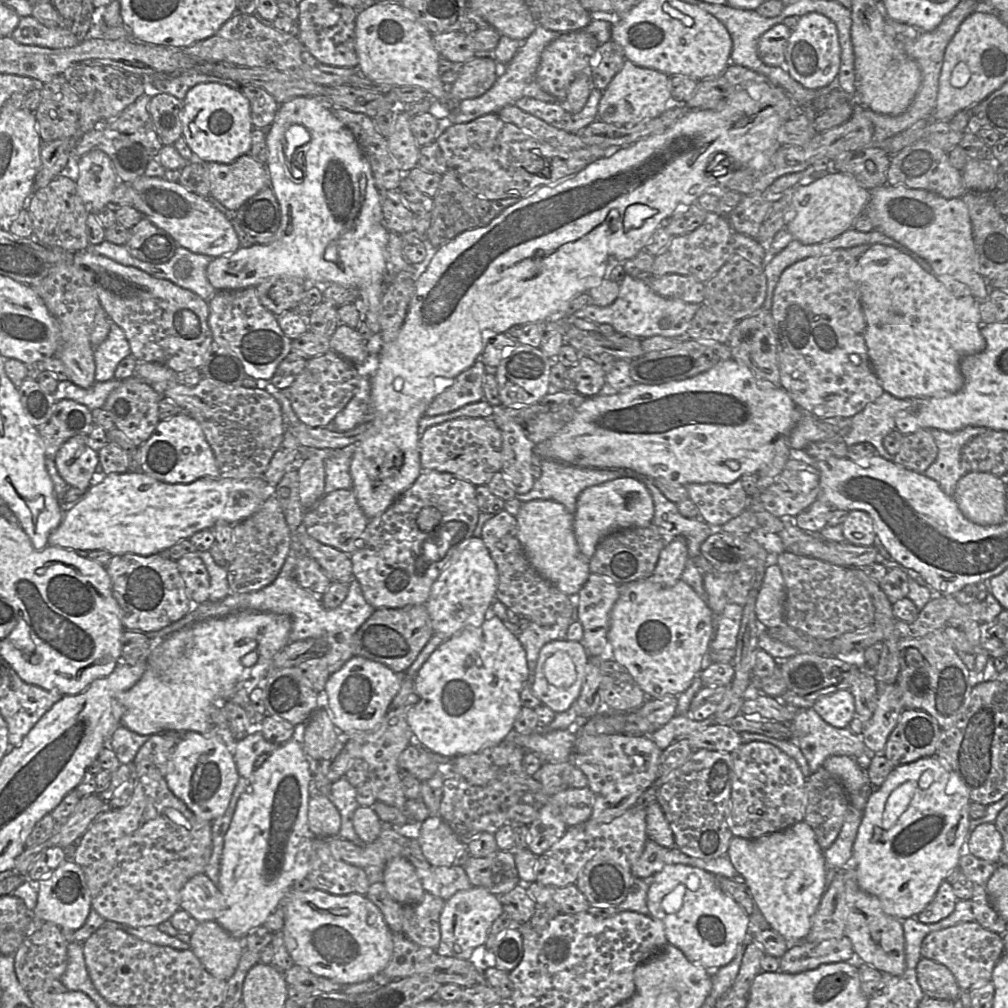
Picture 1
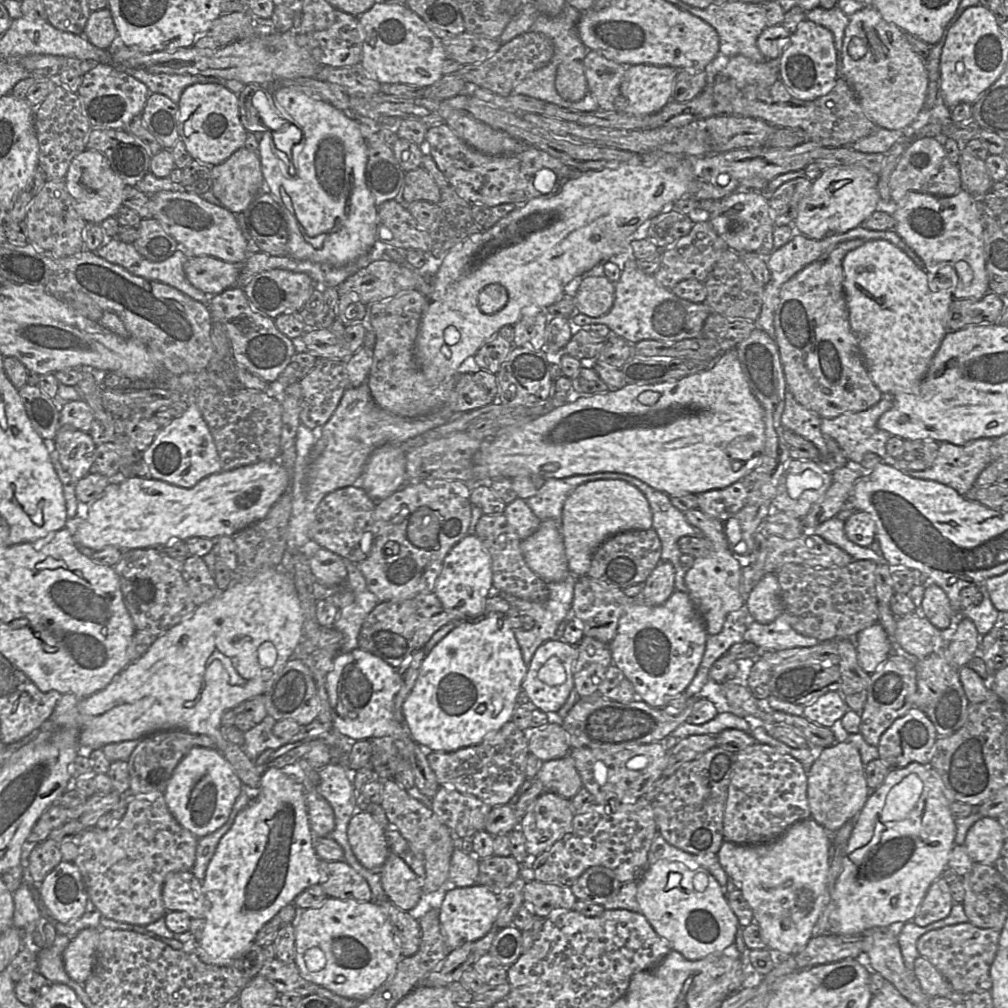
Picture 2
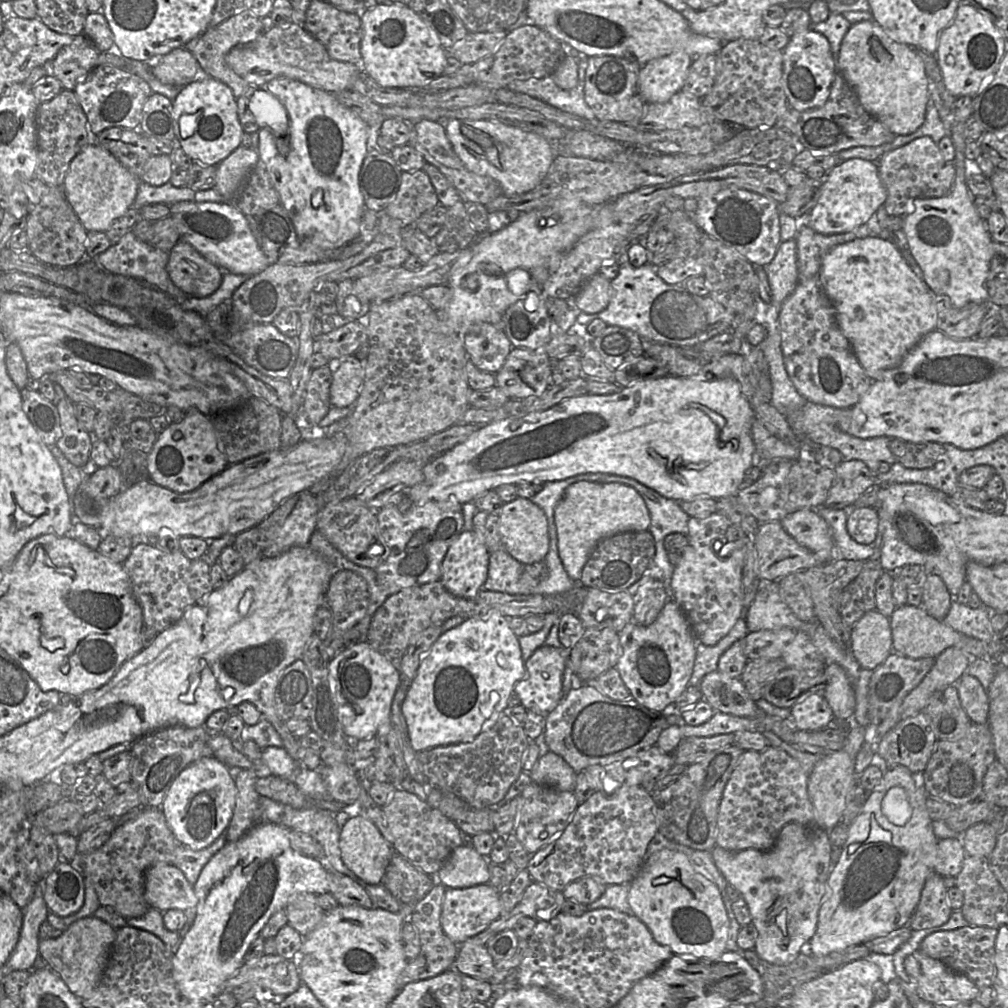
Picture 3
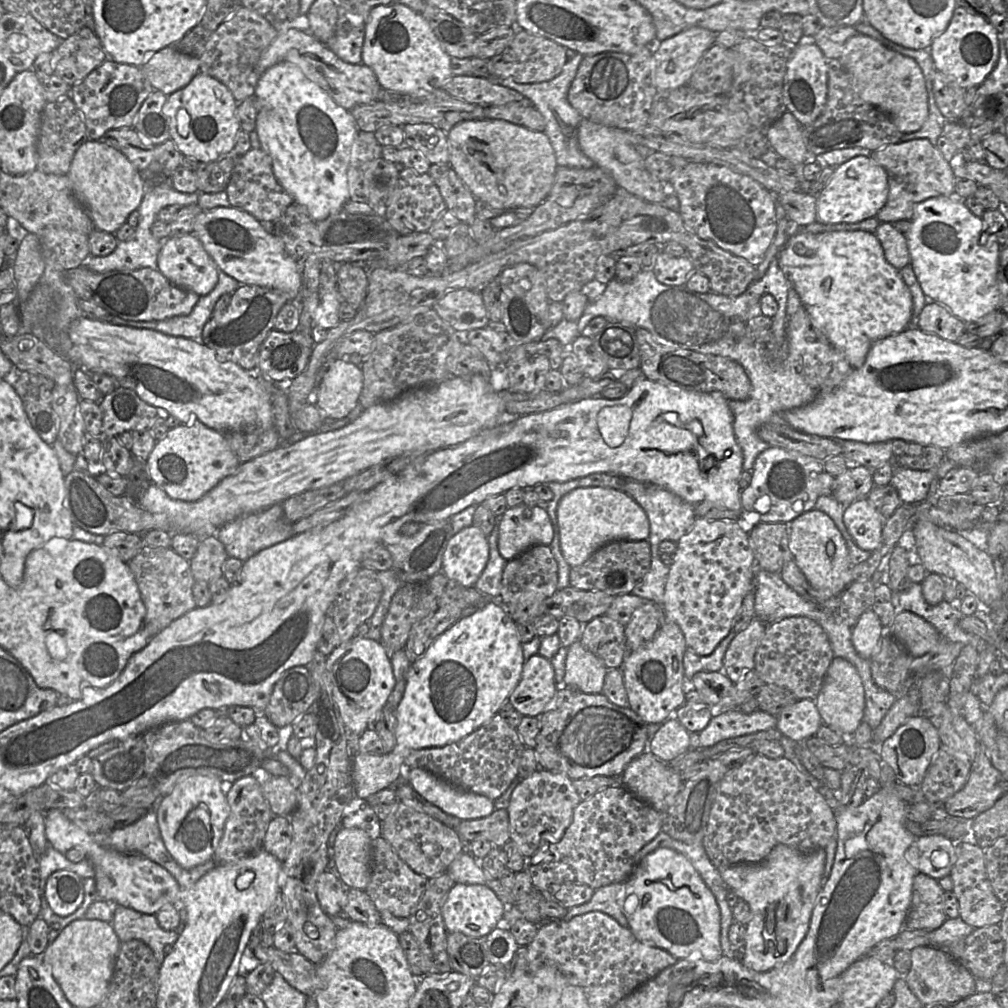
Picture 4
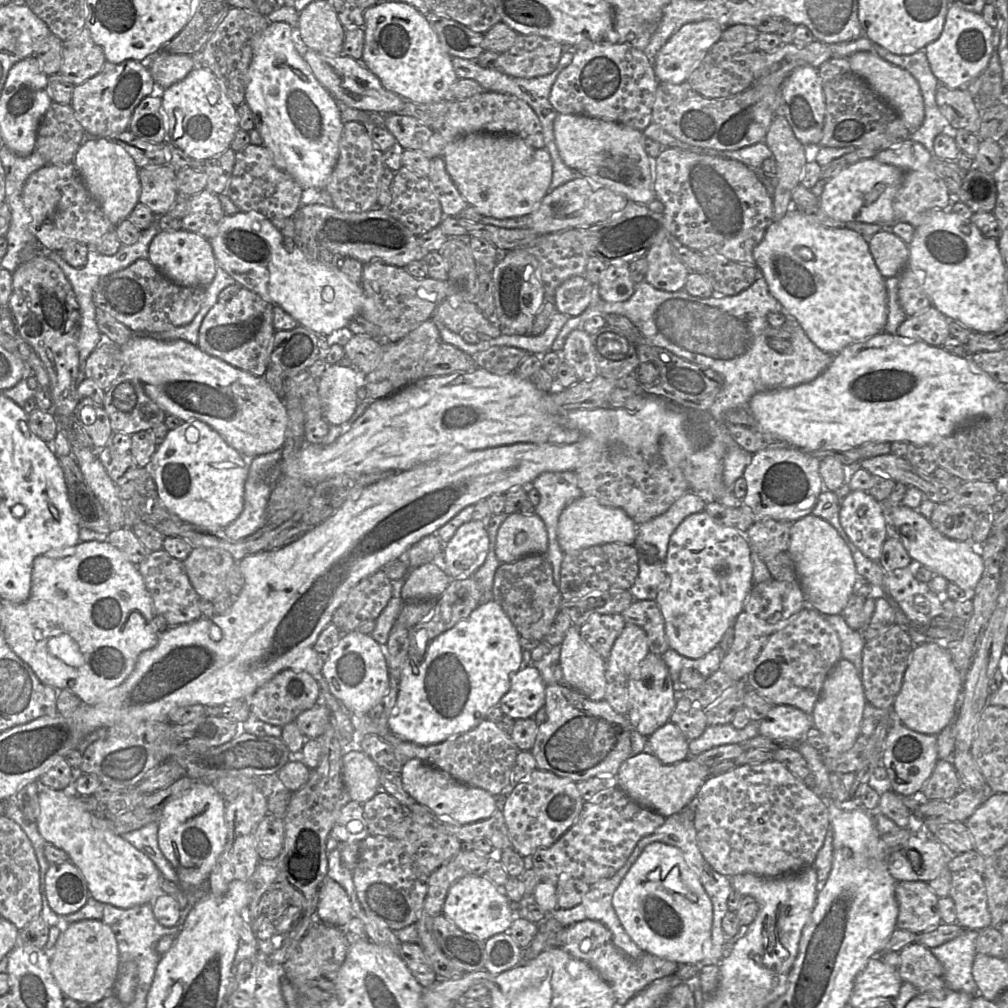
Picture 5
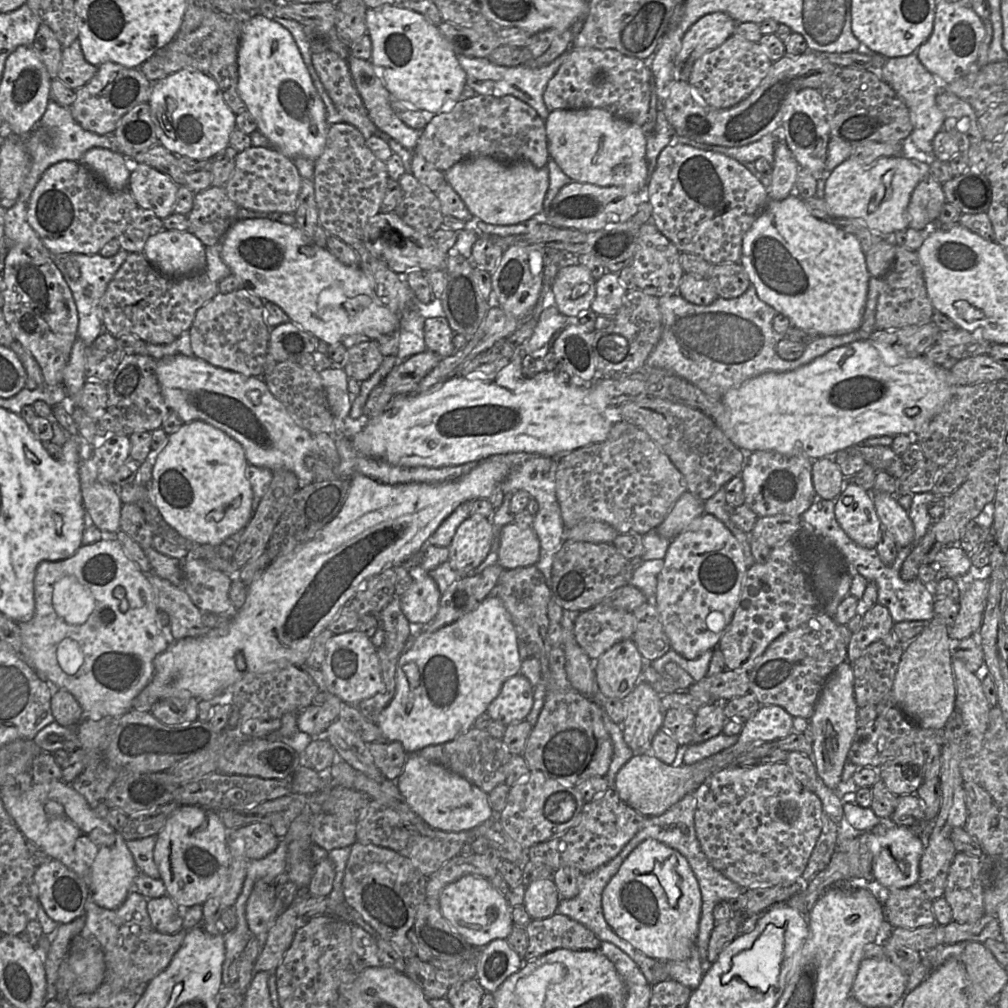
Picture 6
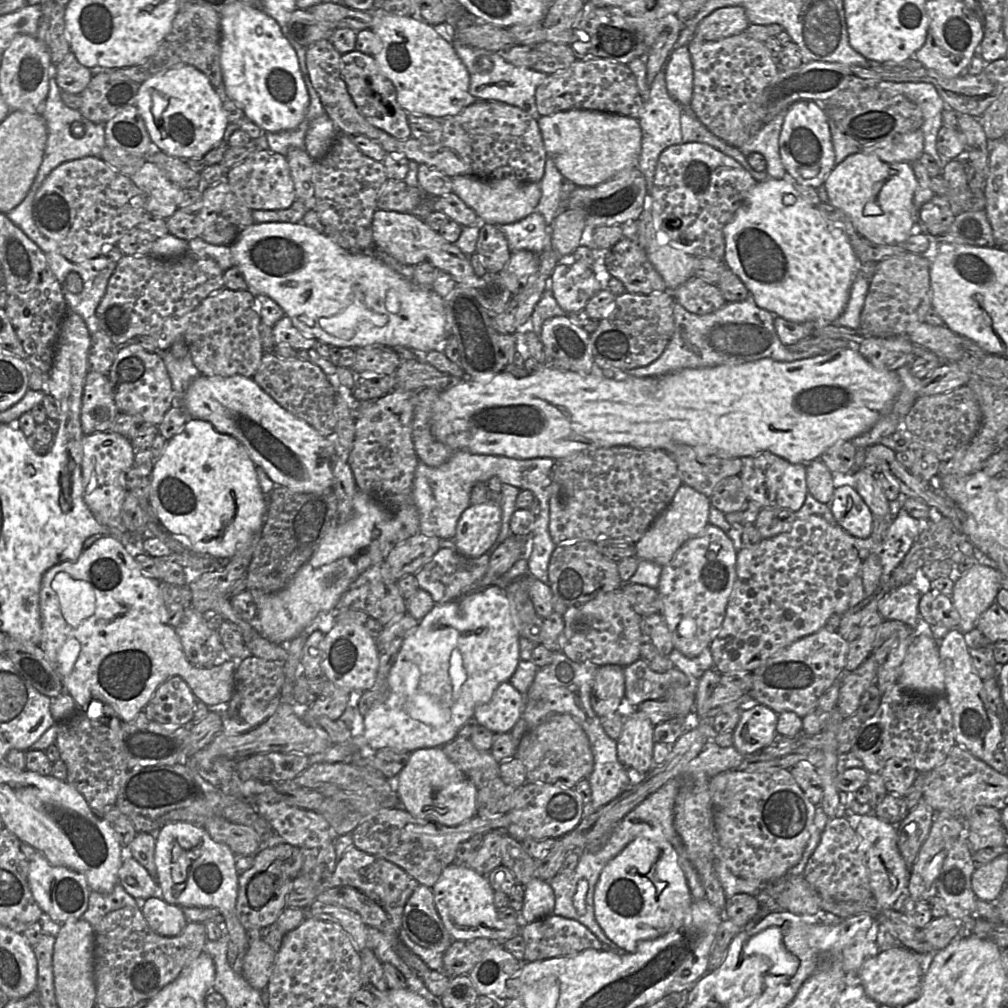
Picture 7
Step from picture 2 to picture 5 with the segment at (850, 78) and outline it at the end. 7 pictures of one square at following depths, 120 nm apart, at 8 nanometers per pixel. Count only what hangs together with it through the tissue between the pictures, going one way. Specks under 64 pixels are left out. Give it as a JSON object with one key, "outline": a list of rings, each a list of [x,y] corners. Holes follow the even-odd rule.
{"outline":[[[869,51],[855,52],[848,57],[848,61],[852,70],[864,78],[869,86],[899,114],[910,133],[922,125],[925,117],[923,97],[917,80],[910,72]]]}

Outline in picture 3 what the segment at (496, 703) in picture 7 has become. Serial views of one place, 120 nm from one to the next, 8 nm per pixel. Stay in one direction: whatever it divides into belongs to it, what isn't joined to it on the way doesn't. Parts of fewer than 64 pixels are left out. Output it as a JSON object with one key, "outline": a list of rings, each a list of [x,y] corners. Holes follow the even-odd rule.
{"outline":[[[543,644],[525,662],[526,675],[514,687],[521,705],[546,716],[563,698],[567,651]]]}

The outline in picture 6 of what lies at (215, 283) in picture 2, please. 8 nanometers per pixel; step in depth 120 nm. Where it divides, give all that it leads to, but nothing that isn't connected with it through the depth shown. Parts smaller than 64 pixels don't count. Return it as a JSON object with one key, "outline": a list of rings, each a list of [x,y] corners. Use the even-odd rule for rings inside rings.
{"outline":[[[162,230],[148,237],[144,255],[161,273],[184,277],[205,269],[205,245],[189,231]]]}

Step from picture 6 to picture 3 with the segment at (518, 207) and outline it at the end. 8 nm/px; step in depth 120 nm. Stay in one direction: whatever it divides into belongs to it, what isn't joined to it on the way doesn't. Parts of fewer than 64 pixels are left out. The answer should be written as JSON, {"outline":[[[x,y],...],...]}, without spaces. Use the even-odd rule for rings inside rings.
{"outline":[[[446,119],[447,137],[466,168],[498,181],[504,196],[534,190],[546,178],[556,156],[556,144],[543,136],[492,120]]]}

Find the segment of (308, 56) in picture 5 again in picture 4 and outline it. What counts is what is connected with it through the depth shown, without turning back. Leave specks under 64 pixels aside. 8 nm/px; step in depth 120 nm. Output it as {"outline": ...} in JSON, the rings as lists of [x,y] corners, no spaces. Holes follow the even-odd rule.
{"outline":[[[290,28],[278,32],[259,60],[260,74],[280,62],[290,62],[298,66],[308,79],[318,84],[339,106],[349,111],[357,105],[378,100],[382,89],[371,68],[363,63],[350,64],[343,61],[309,31]]]}

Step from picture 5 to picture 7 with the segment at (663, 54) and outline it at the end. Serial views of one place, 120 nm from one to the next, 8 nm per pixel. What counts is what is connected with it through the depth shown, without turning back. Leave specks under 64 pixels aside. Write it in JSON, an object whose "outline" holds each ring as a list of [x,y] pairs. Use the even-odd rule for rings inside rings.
{"outline":[[[727,6],[705,16],[697,25],[694,36],[705,41],[715,41],[743,33],[749,25],[750,21],[743,7]]]}

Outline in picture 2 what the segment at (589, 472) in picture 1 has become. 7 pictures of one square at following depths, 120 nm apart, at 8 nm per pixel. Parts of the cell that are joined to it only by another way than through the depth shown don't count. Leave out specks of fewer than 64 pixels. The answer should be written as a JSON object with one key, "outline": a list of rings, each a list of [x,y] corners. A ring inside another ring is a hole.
{"outline":[[[593,473],[568,478],[545,478],[544,485],[528,498],[526,504],[539,520],[551,519],[561,531],[562,510],[567,497],[579,485],[595,480],[621,479],[618,473]]]}

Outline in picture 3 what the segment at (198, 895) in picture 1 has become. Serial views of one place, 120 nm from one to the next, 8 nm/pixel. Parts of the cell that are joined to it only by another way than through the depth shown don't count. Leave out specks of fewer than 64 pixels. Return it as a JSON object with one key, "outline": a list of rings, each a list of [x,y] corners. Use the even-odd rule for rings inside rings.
{"outline":[[[158,862],[145,871],[144,898],[150,908],[164,912],[195,908],[193,886],[180,869],[171,863]]]}

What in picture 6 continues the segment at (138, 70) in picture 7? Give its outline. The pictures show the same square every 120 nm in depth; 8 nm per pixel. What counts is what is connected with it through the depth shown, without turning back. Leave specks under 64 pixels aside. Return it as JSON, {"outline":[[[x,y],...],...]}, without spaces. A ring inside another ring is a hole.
{"outline":[[[215,11],[196,30],[190,33],[177,33],[169,44],[157,50],[138,69],[153,83],[181,69],[195,69],[207,73],[217,82],[224,101],[237,115],[246,110],[237,89],[239,77],[237,55],[242,26],[249,16],[251,15],[226,15]]]}

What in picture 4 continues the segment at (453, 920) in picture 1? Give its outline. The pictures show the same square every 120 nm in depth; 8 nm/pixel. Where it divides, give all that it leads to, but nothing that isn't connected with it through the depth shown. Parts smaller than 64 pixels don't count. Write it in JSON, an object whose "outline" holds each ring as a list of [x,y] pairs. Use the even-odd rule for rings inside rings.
{"outline":[[[455,883],[442,907],[442,917],[448,932],[460,932],[472,938],[487,936],[503,920],[505,906],[486,885]]]}

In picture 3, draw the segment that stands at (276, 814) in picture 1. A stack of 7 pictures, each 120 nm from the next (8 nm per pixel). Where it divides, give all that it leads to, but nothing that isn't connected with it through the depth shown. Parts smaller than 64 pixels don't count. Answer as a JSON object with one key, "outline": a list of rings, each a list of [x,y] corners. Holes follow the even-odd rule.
{"outline":[[[261,823],[252,828],[243,837],[234,842],[226,842],[218,852],[216,852],[201,870],[201,873],[193,884],[193,890],[197,897],[196,917],[186,935],[182,938],[179,945],[173,952],[173,978],[183,997],[190,1001],[199,1003],[212,1003],[222,992],[222,984],[230,978],[244,963],[244,956],[255,938],[259,935],[269,918],[278,910],[285,909],[289,899],[301,892],[309,892],[315,895],[330,892],[329,875],[331,872],[326,869],[318,859],[306,856],[295,851],[288,838],[289,829],[274,823]]]}

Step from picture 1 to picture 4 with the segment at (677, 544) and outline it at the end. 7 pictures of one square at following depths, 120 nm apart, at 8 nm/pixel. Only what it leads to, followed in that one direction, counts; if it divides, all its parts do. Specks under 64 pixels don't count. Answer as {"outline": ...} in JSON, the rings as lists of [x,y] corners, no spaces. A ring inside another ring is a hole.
{"outline":[[[646,603],[637,608],[624,627],[627,654],[652,640],[663,619],[664,611],[661,604]]]}

